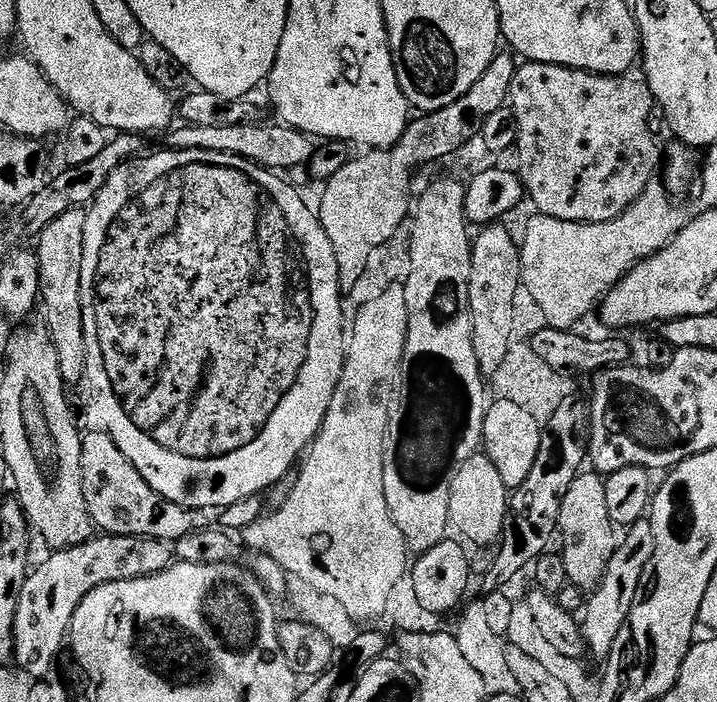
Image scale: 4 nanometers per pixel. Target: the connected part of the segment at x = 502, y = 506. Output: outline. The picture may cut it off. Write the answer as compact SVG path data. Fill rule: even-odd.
M477 454L466 458L466 462L458 466L450 482L448 519L451 527L455 531L457 528L469 545L470 543L495 545L504 535L509 503L510 490L506 482L502 482L502 474L498 474L498 466L494 466L494 462L490 462L488 456Z

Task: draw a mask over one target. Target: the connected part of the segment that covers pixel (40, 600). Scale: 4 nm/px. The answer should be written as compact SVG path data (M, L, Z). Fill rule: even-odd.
M107 534L93 535L91 540L82 542L78 546L70 546L53 551L40 565L33 567L26 578L26 586L22 586L22 599L18 601L18 614L14 618L14 638L16 650L15 663L20 663L19 671L28 673L37 678L49 675L52 663L60 652L60 647L65 647L66 637L69 635L72 619L86 594L98 586L106 586L110 582L122 582L134 578L146 578L158 574L169 568L174 562L174 552L163 540L142 538L141 536L110 536Z

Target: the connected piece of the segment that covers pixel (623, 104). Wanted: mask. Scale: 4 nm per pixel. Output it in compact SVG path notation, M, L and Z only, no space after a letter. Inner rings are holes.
M524 62L517 67L508 95L508 104L517 118L514 153L520 159L518 175L527 199L534 202L539 215L583 224L610 222L621 216L657 175L662 148L648 129L648 119L654 113L652 92L643 79L632 78L628 74L599 76L557 64Z

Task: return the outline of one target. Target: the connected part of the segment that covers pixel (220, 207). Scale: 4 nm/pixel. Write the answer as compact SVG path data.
M163 150L153 156L133 158L127 164L118 166L110 178L106 178L106 186L98 190L96 199L86 208L86 226L84 227L84 253L82 254L82 322L86 334L86 384L92 387L96 400L100 403L100 416L104 419L103 427L112 441L126 454L126 458L146 478L146 482L162 498L174 502L183 508L219 508L227 510L231 504L239 500L248 500L259 494L263 488L276 484L292 467L297 467L298 461L307 453L311 443L320 433L324 419L328 413L330 402L334 398L334 390L342 378L344 358L346 355L346 320L344 324L344 308L340 305L342 293L338 278L338 262L334 262L334 246L330 246L330 238L326 238L326 230L322 230L320 217L315 211L308 209L308 204L284 181L283 175L269 169L260 168L249 160L243 160L221 152L206 150Z

